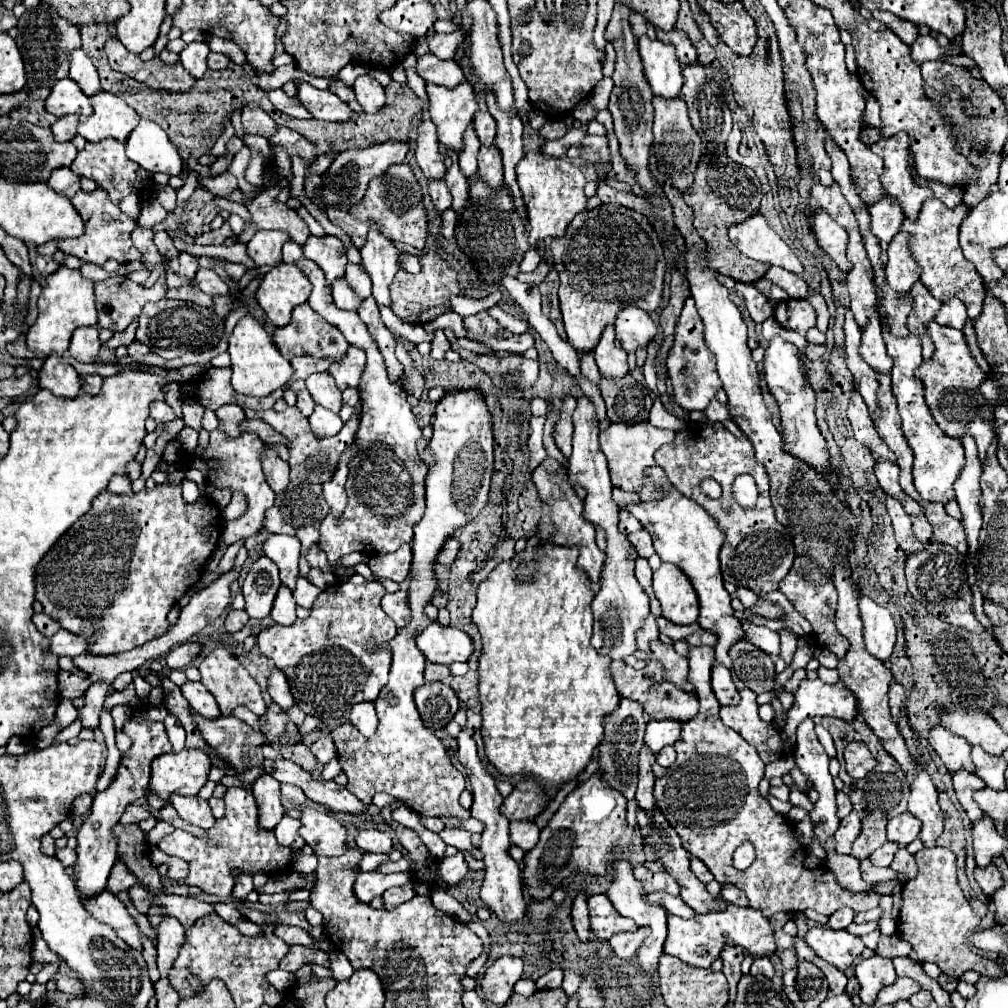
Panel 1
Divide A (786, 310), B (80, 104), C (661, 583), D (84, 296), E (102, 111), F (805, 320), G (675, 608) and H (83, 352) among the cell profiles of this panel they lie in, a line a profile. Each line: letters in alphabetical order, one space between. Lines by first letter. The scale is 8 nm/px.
A F
B
C G
D
E
H

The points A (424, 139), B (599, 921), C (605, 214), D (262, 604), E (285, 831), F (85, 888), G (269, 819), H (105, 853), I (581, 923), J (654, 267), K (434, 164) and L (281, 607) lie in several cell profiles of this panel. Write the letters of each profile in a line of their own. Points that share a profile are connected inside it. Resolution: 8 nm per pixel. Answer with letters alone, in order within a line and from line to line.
A K
B
C J
D
E
F H
G
I
L

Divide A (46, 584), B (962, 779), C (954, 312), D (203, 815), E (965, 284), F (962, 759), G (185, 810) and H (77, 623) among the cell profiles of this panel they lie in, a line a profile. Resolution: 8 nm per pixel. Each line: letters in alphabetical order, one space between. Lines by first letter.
A H
B
C
D G
E
F

